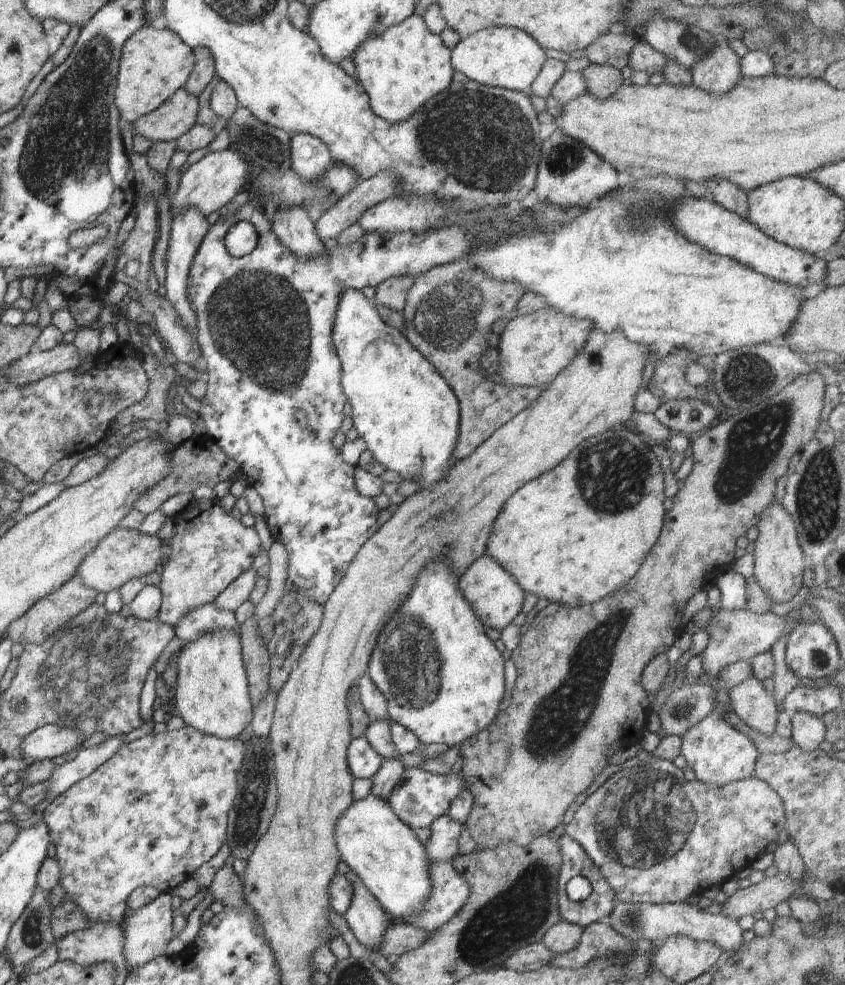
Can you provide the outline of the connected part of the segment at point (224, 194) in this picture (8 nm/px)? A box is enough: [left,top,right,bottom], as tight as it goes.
[171,147,251,218]

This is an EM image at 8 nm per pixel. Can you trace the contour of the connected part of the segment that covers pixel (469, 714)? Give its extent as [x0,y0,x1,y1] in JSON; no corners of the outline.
[366,559,504,747]

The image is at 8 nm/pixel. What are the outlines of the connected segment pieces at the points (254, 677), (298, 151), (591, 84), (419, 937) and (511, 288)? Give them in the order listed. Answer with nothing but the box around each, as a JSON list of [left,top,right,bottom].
[[239,617,269,707],[288,133,333,183],[580,63,628,99],[379,920,429,957],[402,259,539,462]]

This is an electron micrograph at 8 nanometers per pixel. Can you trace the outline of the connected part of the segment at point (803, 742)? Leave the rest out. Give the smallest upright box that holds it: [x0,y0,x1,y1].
[788,711,827,751]

